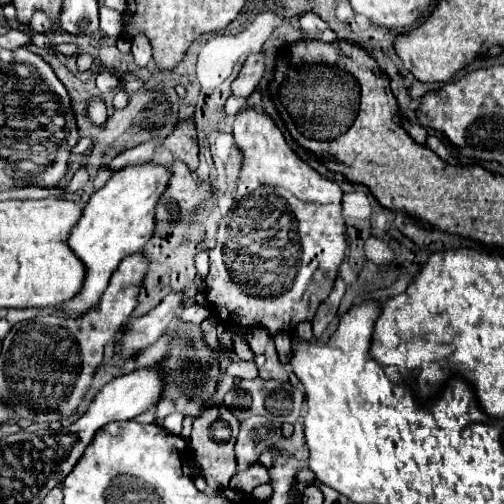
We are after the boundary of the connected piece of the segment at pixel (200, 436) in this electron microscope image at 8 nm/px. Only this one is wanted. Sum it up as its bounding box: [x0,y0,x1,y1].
[190,407,238,491]

